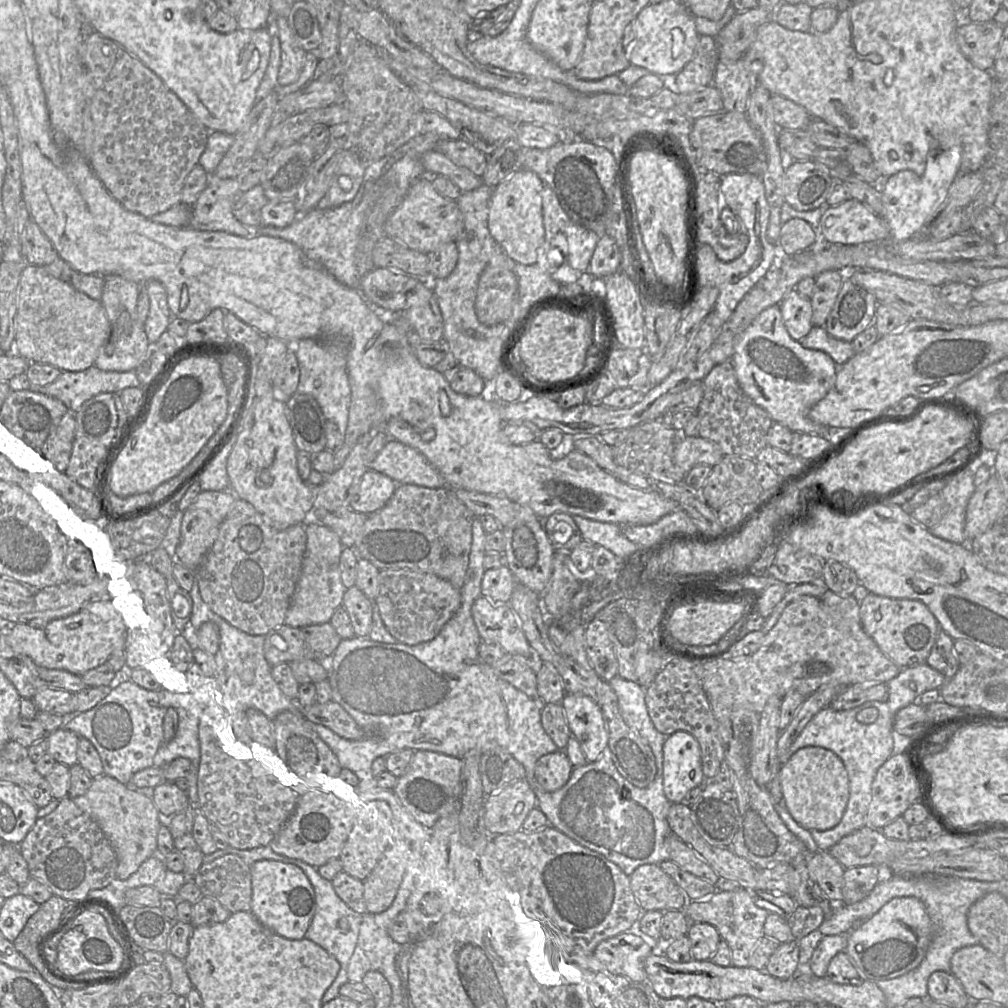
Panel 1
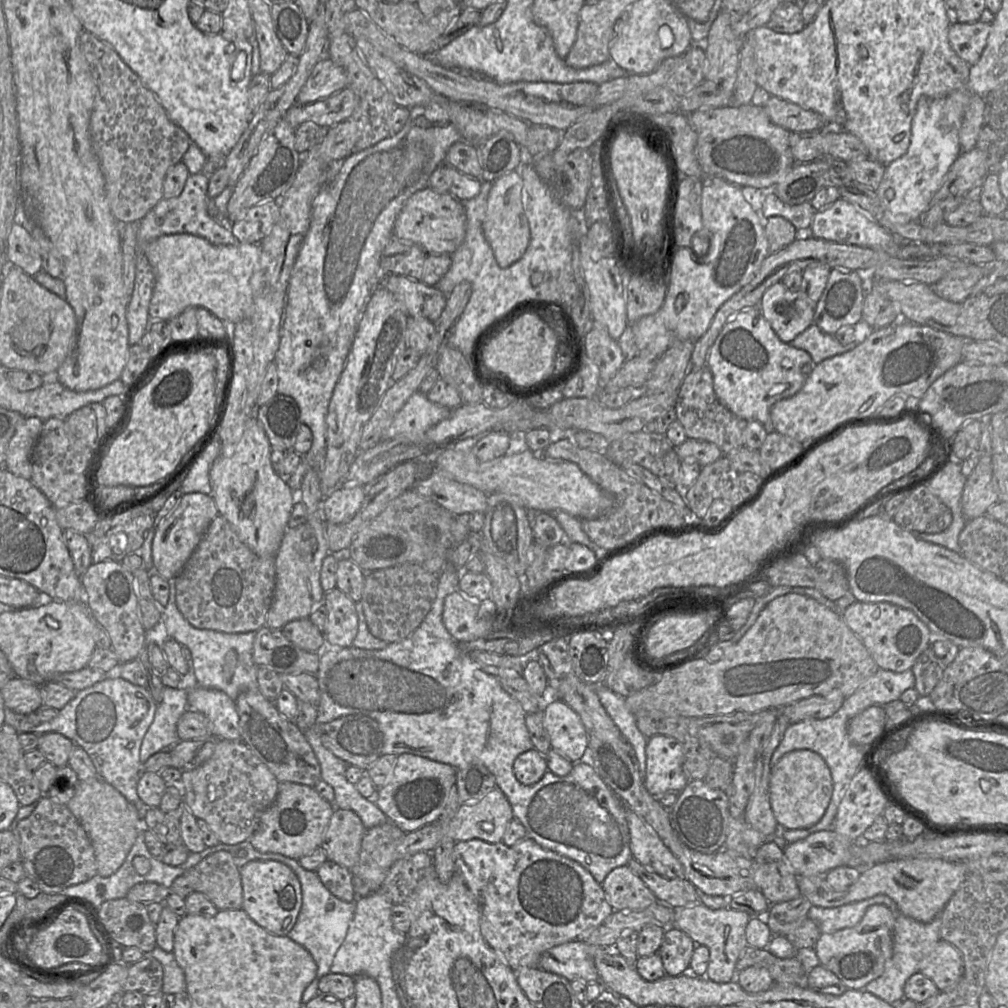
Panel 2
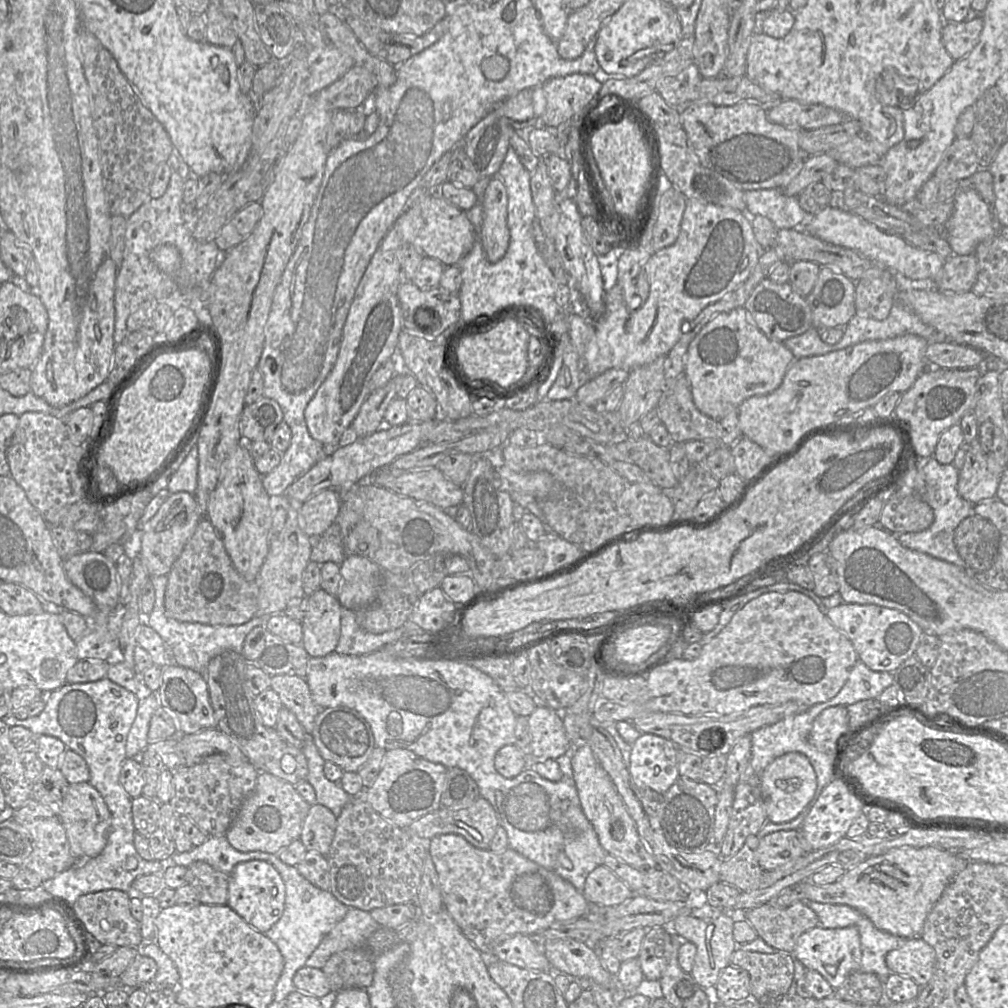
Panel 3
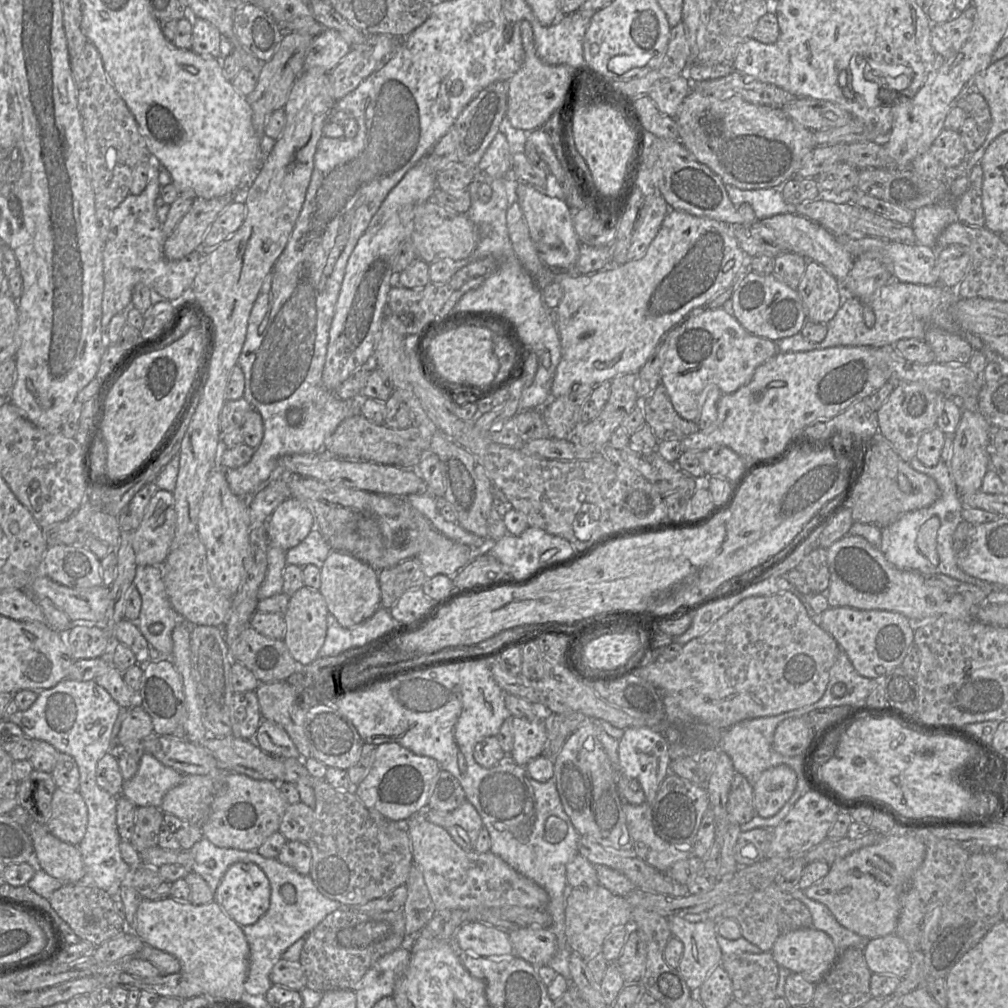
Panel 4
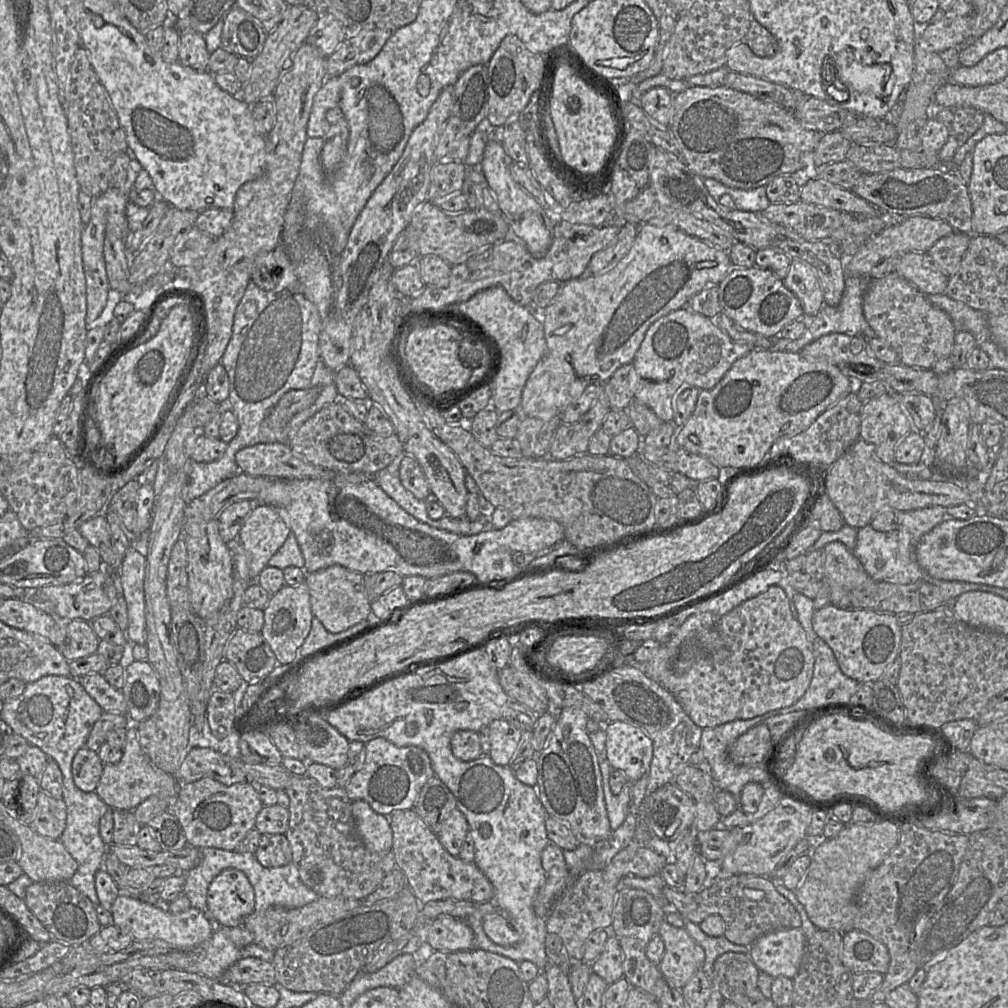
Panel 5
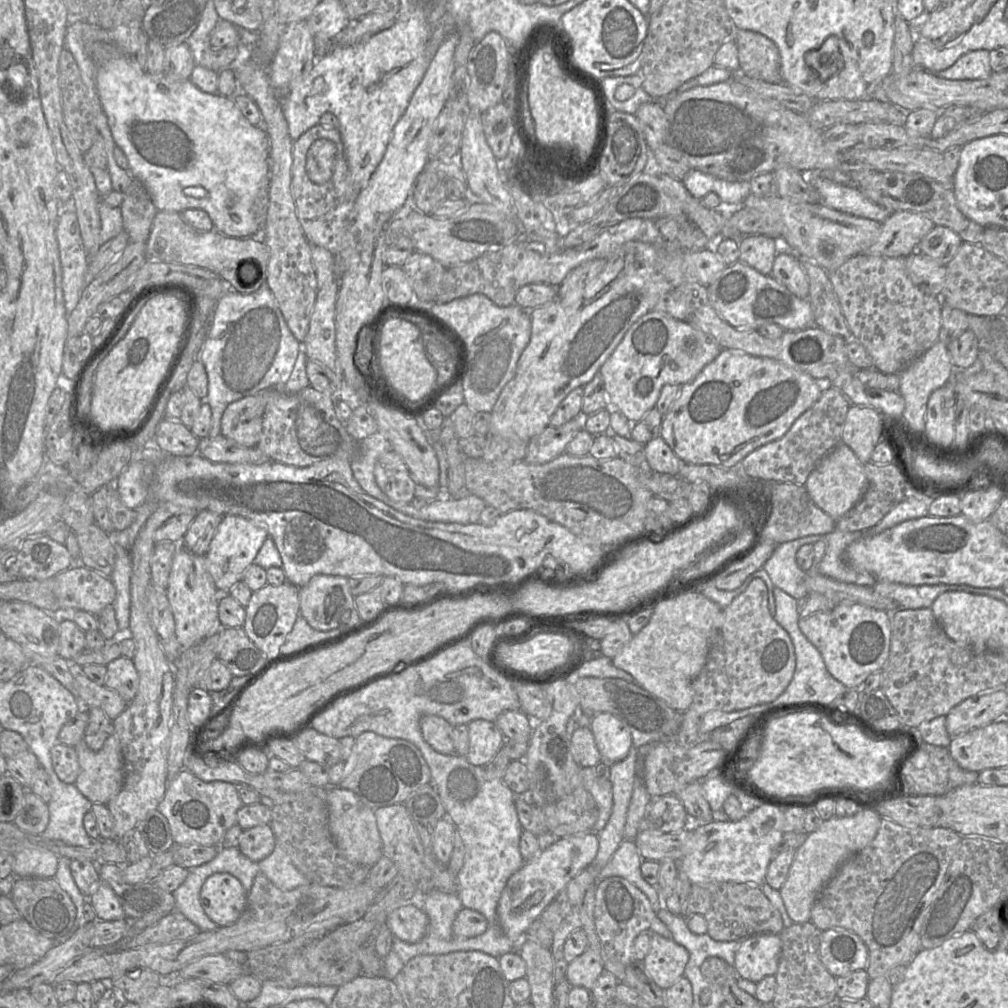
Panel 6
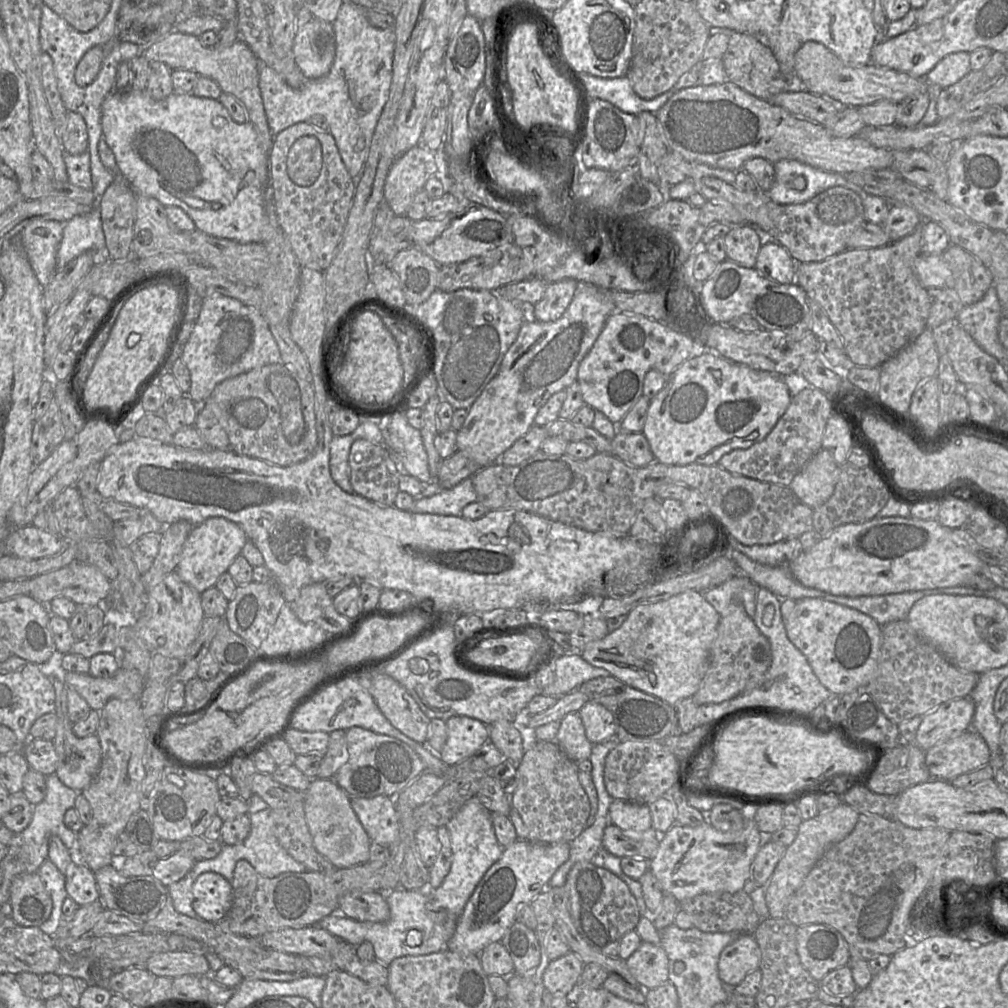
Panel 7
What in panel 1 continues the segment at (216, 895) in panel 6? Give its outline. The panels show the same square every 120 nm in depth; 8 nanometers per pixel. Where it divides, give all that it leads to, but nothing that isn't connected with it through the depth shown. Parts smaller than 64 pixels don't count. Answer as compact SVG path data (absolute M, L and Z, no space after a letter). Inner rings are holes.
M260 860L250 866L251 913L265 927L288 939L305 938L315 914L317 901L314 889L301 868L295 864Z

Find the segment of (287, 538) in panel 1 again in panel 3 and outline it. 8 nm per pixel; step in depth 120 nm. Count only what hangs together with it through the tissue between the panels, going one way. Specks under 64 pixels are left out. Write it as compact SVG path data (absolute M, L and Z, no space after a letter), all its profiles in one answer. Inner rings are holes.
M203 517L185 545L169 574L165 591L165 609L182 622L235 626L257 615L259 588L254 580L246 580L234 567L220 533Z

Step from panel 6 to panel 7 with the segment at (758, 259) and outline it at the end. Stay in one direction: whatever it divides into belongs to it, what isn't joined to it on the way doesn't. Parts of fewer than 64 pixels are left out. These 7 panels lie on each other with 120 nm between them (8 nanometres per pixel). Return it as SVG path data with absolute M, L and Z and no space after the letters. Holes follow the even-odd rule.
M746 222L737 224L724 240L727 259L747 268L755 267L762 246L758 229Z

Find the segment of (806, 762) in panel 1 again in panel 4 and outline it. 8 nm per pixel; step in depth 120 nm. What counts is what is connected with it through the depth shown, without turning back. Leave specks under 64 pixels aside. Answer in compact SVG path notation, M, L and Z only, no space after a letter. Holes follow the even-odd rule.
M786 764L765 770L752 784L756 815L776 815L795 792L797 782L797 773Z

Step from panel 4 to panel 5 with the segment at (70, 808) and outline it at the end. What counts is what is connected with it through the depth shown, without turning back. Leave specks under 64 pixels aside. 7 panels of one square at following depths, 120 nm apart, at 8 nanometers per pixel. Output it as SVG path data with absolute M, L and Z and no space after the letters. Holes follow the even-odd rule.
M41 791L32 820L28 825L40 835L59 840L67 819L67 807L62 799L56 799Z

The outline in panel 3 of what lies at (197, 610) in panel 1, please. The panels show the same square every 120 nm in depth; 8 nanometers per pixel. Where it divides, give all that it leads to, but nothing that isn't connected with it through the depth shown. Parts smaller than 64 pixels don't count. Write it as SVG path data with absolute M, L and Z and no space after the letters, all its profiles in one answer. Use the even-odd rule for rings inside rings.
M149 576L149 580L155 590L155 602L149 614L141 614L141 624L151 627L159 634L166 646L171 650L173 661L177 665L200 673L201 675L206 670L212 658L228 651L241 654L248 633L253 628L264 625L264 622L269 618L269 616L256 615L248 622L235 626L182 622L172 618L165 609L167 576Z

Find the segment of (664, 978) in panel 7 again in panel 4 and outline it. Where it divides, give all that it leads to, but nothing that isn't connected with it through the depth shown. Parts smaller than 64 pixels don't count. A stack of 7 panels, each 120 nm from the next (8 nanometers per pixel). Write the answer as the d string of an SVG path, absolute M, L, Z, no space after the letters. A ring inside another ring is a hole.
M674 916L669 918L668 924L672 937L684 945L677 969L688 987L692 991L696 990L723 960L717 941L716 922L703 920L692 923L682 916Z

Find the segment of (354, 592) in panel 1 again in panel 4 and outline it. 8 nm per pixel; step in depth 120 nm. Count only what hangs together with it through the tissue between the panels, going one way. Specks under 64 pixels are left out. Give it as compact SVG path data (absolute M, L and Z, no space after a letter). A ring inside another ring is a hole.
M304 586L290 596L287 610L283 616L289 616L291 626L282 639L291 656L302 665L308 665L319 657L327 633L328 609L324 597L318 589Z

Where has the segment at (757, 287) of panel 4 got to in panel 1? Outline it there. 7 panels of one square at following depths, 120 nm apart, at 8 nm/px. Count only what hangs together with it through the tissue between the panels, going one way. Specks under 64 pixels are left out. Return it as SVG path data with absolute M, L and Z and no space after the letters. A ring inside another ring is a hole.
M793 289L784 296L778 306L788 333L794 340L800 341L813 327L811 301Z

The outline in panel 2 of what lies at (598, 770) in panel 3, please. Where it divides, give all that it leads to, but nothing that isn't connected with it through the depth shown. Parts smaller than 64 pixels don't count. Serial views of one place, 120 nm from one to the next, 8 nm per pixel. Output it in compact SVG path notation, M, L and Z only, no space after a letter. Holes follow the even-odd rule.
M630 810L627 813L632 859L669 878L684 879L684 867L663 841Z

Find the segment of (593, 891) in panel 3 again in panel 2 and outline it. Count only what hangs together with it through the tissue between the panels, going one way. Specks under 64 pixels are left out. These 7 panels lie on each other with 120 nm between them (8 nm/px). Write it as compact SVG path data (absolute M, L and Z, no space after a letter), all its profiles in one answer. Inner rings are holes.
M627 866L613 869L601 885L615 911L640 911L657 902L653 892Z

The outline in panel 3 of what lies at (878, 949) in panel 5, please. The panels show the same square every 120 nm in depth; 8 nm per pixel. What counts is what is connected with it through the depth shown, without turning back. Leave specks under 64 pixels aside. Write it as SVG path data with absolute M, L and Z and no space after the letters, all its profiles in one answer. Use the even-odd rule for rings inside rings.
M920 937L905 939L902 945L886 955L886 964L892 973L909 977L919 986L931 980L935 963L935 949Z

